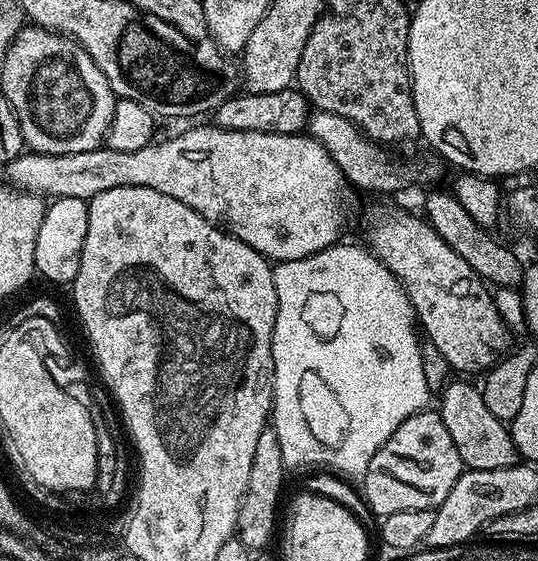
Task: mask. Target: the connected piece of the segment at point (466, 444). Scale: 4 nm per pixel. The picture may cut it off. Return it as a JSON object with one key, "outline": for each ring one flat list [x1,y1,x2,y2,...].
{"outline":[[449,381,440,390,438,399,440,419,446,424,446,432,450,432,450,440,454,440,454,448,458,448,458,456,462,456,467,469,510,468,521,461,509,427,486,408,481,391,476,386,472,387,468,382]]}

